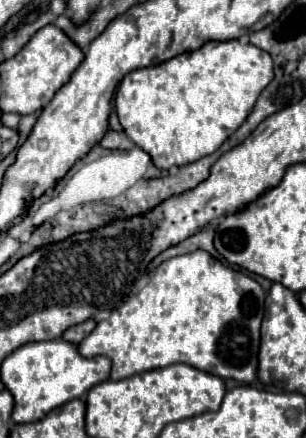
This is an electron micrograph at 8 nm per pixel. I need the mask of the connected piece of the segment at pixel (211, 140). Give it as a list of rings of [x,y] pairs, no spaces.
[[[237,40],[207,42],[199,50],[179,54],[159,66],[129,72],[115,94],[115,110],[125,134],[151,156],[157,168],[169,170],[171,166],[185,166],[215,152],[245,122],[259,94],[271,80],[273,60],[265,50],[253,44],[243,46]]]

